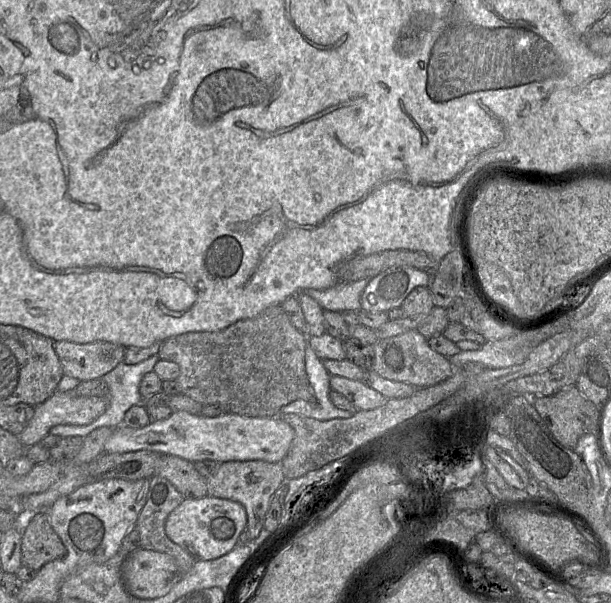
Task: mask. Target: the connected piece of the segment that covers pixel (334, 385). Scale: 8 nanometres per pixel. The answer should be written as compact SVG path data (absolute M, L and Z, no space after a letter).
M330 376L331 390L343 395L354 405L357 411L372 410L380 407L387 400L378 391L369 387L364 381L350 380L340 376Z

